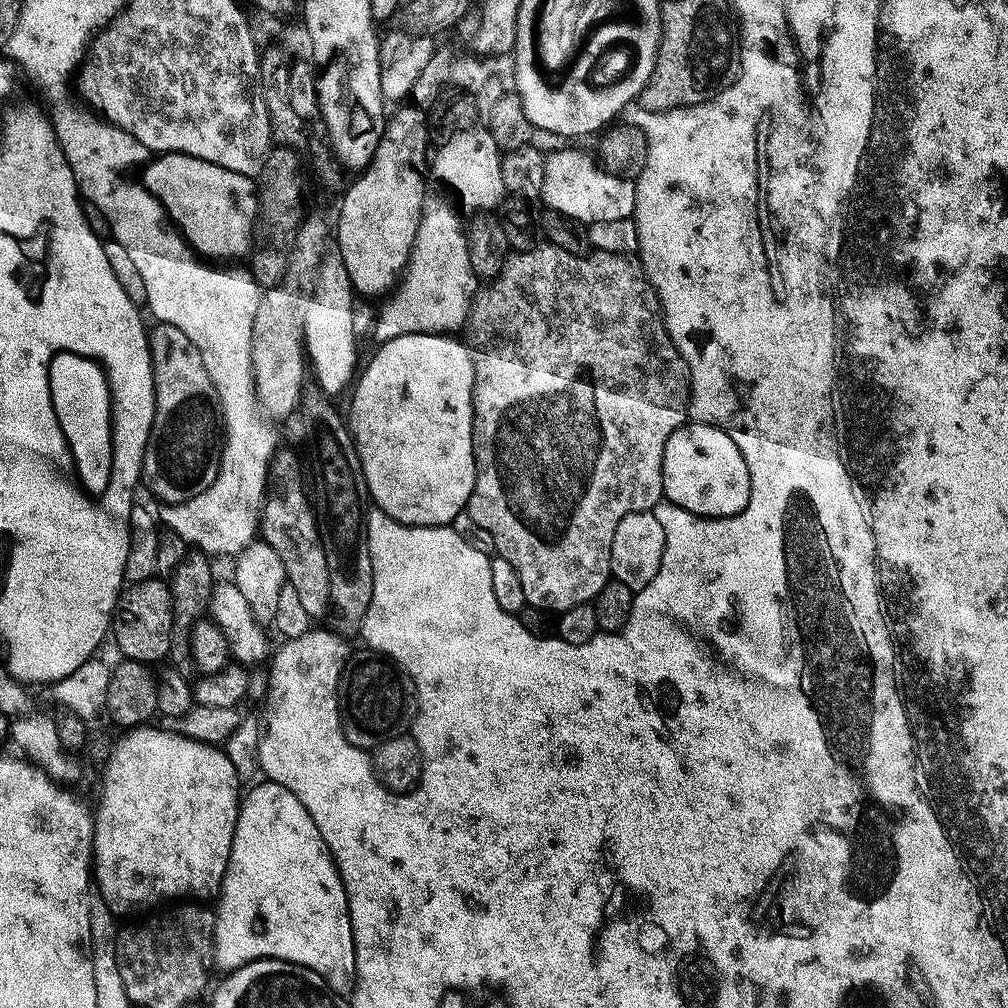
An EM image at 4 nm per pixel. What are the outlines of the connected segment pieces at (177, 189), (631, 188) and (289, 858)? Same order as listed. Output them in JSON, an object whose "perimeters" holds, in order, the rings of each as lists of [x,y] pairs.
{"perimeters":[[[[174,152],[153,159],[143,169],[142,183],[164,205],[171,223],[179,229],[184,239],[201,257],[212,262],[240,262],[243,256],[244,259],[251,257],[256,234],[256,220],[260,216],[260,198],[257,185],[252,185],[255,184],[253,177],[234,174],[222,166],[214,166],[205,160]]],[[[584,152],[551,153],[547,157],[543,203],[548,203],[555,215],[569,216],[571,220],[579,220],[585,226],[631,221],[636,214],[636,184],[611,176],[593,157],[592,160]]],[[[271,782],[263,783],[258,785],[249,796],[247,793],[243,797],[240,806],[240,817],[234,834],[234,846],[232,847],[230,862],[226,870],[226,879],[224,880],[224,885],[220,887],[218,897],[220,908],[217,907],[215,909],[216,964],[219,967],[224,967],[225,973],[231,974],[238,968],[253,964],[255,960],[285,960],[288,964],[297,964],[303,968],[309,968],[311,972],[321,976],[330,985],[333,992],[337,994],[351,993],[356,986],[356,939],[352,929],[348,895],[344,889],[340,871],[336,868],[336,859],[332,857],[332,851],[326,846],[326,842],[322,838],[314,818],[306,810],[306,806],[302,806],[302,802],[298,802],[298,798],[294,798],[294,794],[290,794],[290,790],[286,790],[286,786]]]]}

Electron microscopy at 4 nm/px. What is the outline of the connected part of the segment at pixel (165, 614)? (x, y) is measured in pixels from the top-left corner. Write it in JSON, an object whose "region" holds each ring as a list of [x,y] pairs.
{"region":[[[153,578],[125,587],[116,603],[116,614],[112,621],[111,635],[116,636],[124,660],[133,660],[139,664],[157,666],[172,655],[174,638],[174,602],[171,587],[163,579]]]}

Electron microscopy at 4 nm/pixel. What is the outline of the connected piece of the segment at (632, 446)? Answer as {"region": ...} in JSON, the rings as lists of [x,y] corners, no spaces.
{"region":[[[551,242],[545,243],[543,247],[532,249],[529,252],[517,252],[504,265],[502,274],[498,279],[491,281],[488,288],[477,295],[473,306],[472,314],[468,317],[466,325],[466,343],[472,349],[474,366],[476,367],[476,385],[474,386],[474,454],[476,455],[476,485],[474,494],[470,498],[466,511],[473,520],[475,527],[485,532],[492,539],[492,544],[496,547],[495,555],[501,560],[510,562],[514,570],[518,573],[518,579],[522,581],[522,587],[526,589],[526,602],[530,608],[541,608],[543,612],[549,614],[561,614],[574,609],[583,604],[592,604],[606,590],[606,586],[613,579],[612,574],[612,547],[614,546],[614,534],[618,534],[618,522],[630,514],[639,512],[655,512],[657,506],[665,503],[664,494],[664,459],[666,458],[666,446],[670,438],[679,428],[685,427],[690,420],[690,401],[692,399],[692,375],[688,369],[688,361],[684,355],[676,348],[676,343],[668,332],[668,327],[664,325],[664,317],[660,306],[660,295],[652,285],[648,272],[644,269],[643,263],[635,255],[619,256],[616,252],[600,252],[589,256],[575,256],[566,254],[566,250],[558,250]]]}

